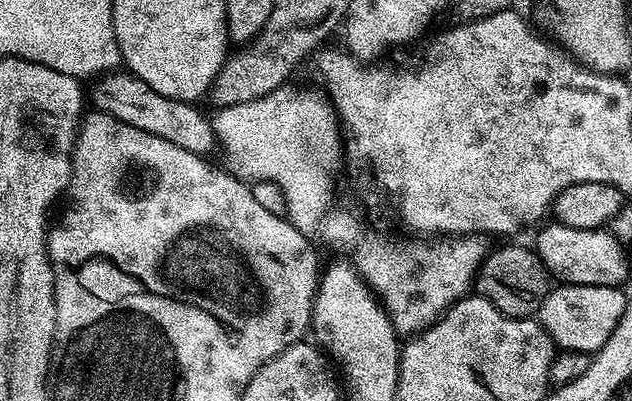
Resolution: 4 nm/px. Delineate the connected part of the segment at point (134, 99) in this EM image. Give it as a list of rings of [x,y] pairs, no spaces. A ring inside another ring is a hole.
[[[132,73],[121,74],[107,75],[98,82],[101,84],[94,89],[93,95],[91,91],[91,103],[96,110],[119,117],[119,121],[127,121],[127,125],[143,129],[143,133],[163,137],[163,141],[171,141],[171,145],[179,145],[179,149],[187,149],[187,153],[208,156],[208,151],[215,147],[213,124],[210,116],[200,111],[200,106],[163,97],[163,93],[155,93],[151,85],[135,78]]]

